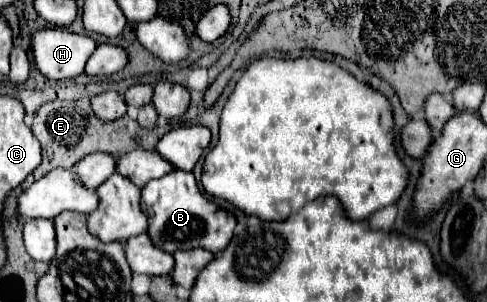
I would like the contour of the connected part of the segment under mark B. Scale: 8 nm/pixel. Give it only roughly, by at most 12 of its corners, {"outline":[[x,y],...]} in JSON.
{"outline":[[183,169],[149,181],[141,207],[167,253],[227,247],[233,213]]}

